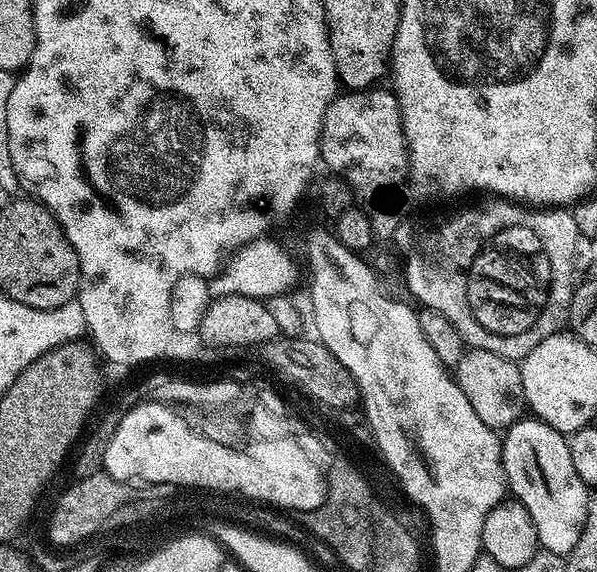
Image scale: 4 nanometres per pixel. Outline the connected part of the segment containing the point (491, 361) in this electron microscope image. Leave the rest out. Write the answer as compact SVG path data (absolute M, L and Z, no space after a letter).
M467 349L463 351L458 362L456 380L469 404L472 405L473 412L494 432L505 432L507 427L523 418L527 410L520 367L513 359L505 359L487 351Z

